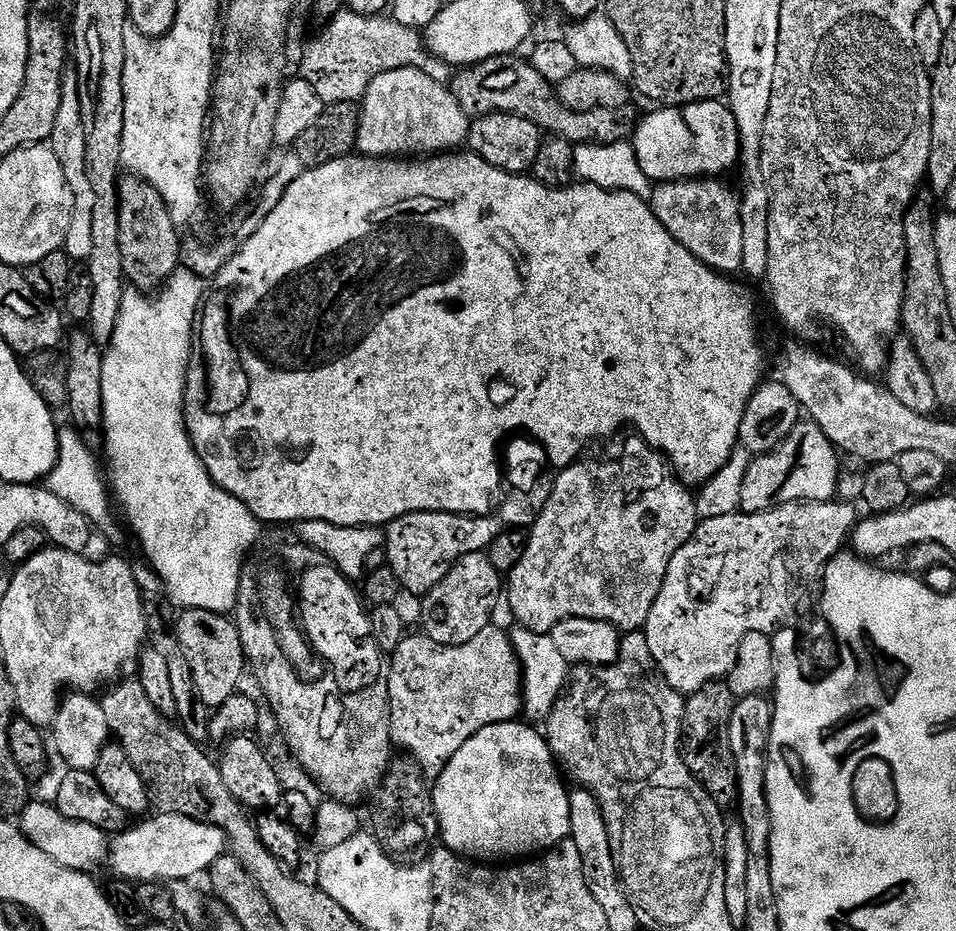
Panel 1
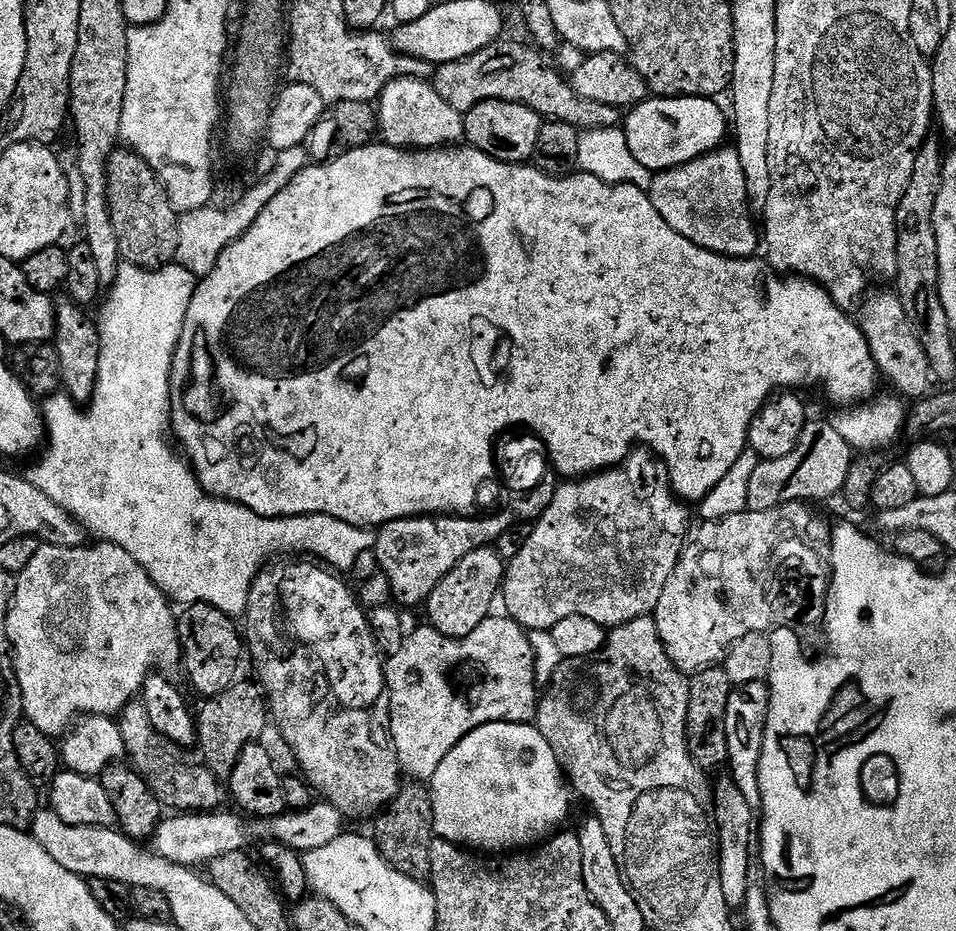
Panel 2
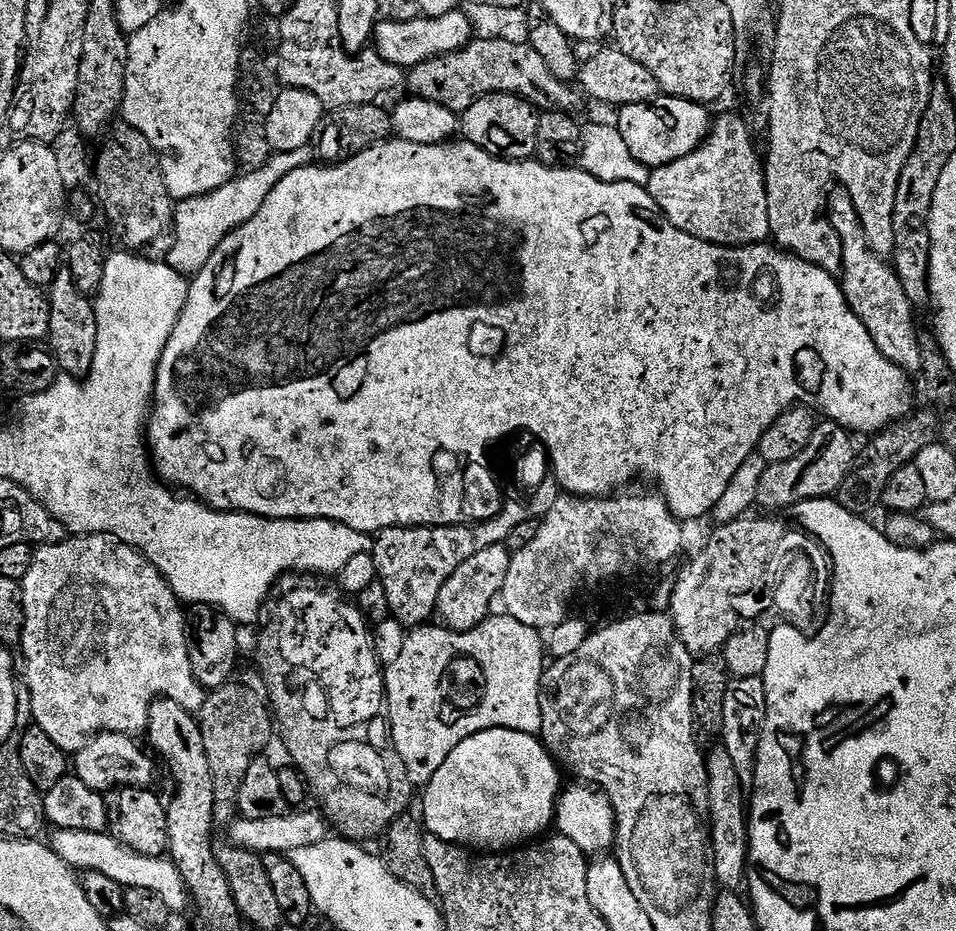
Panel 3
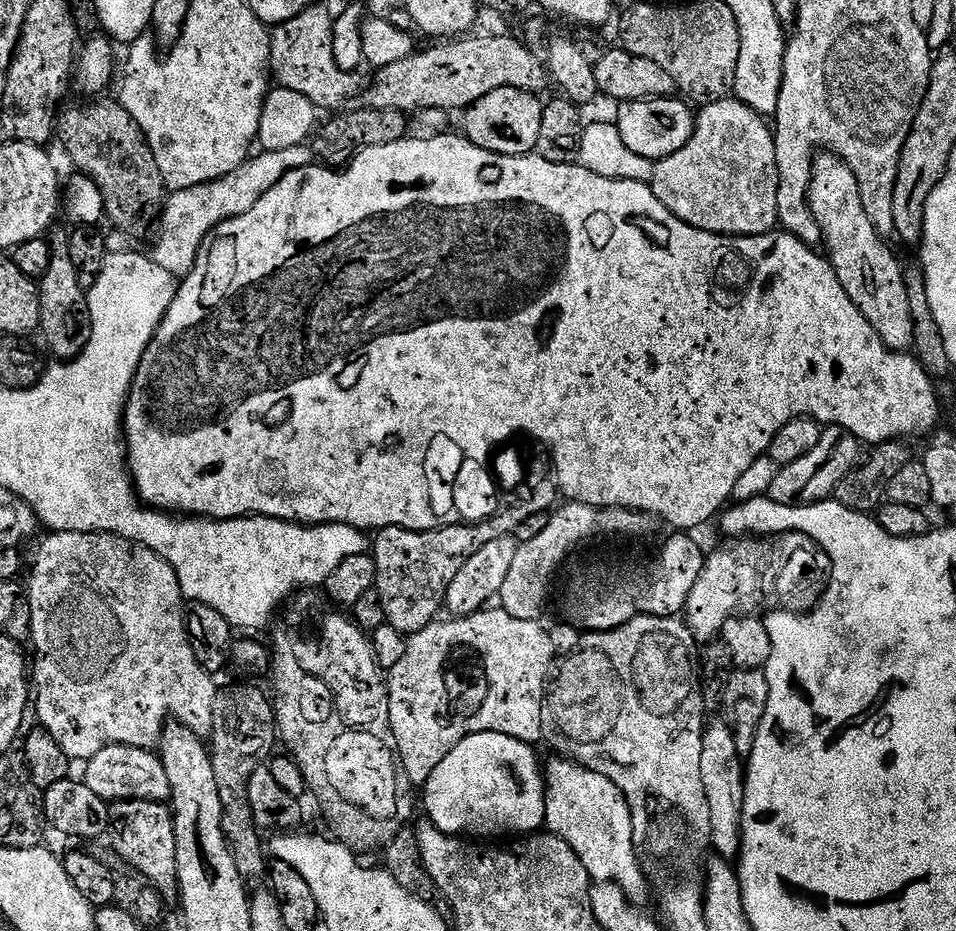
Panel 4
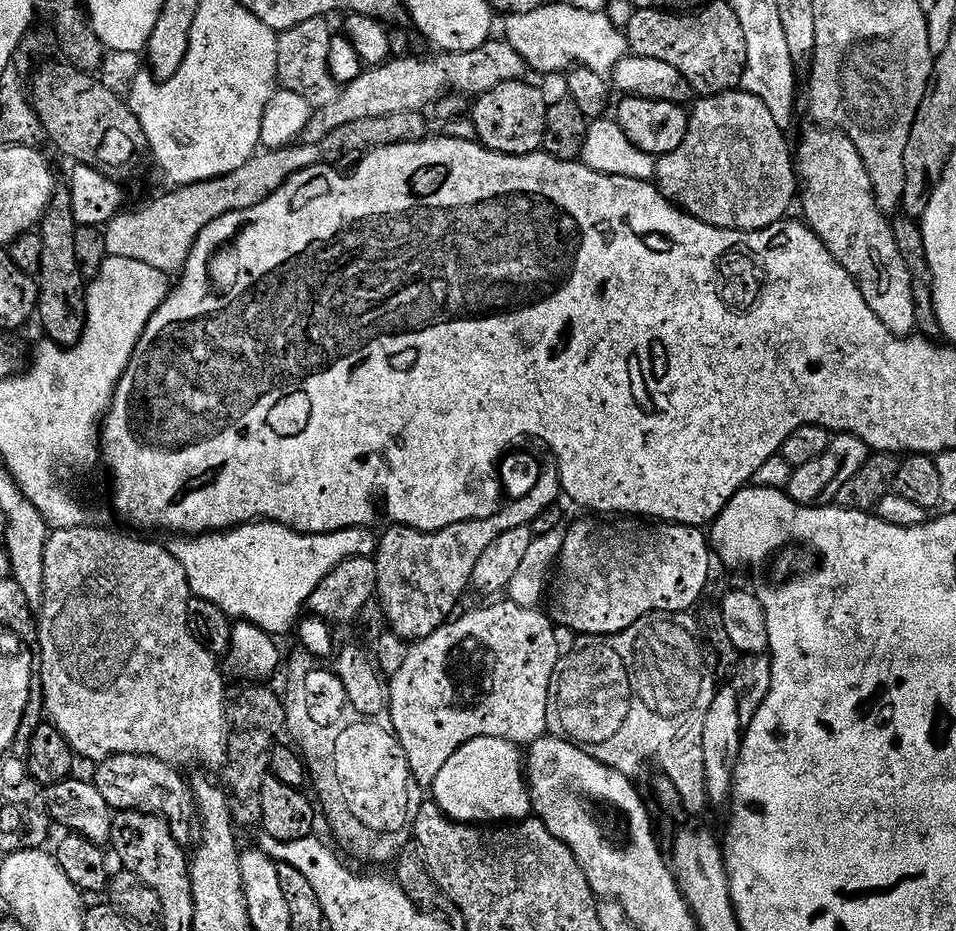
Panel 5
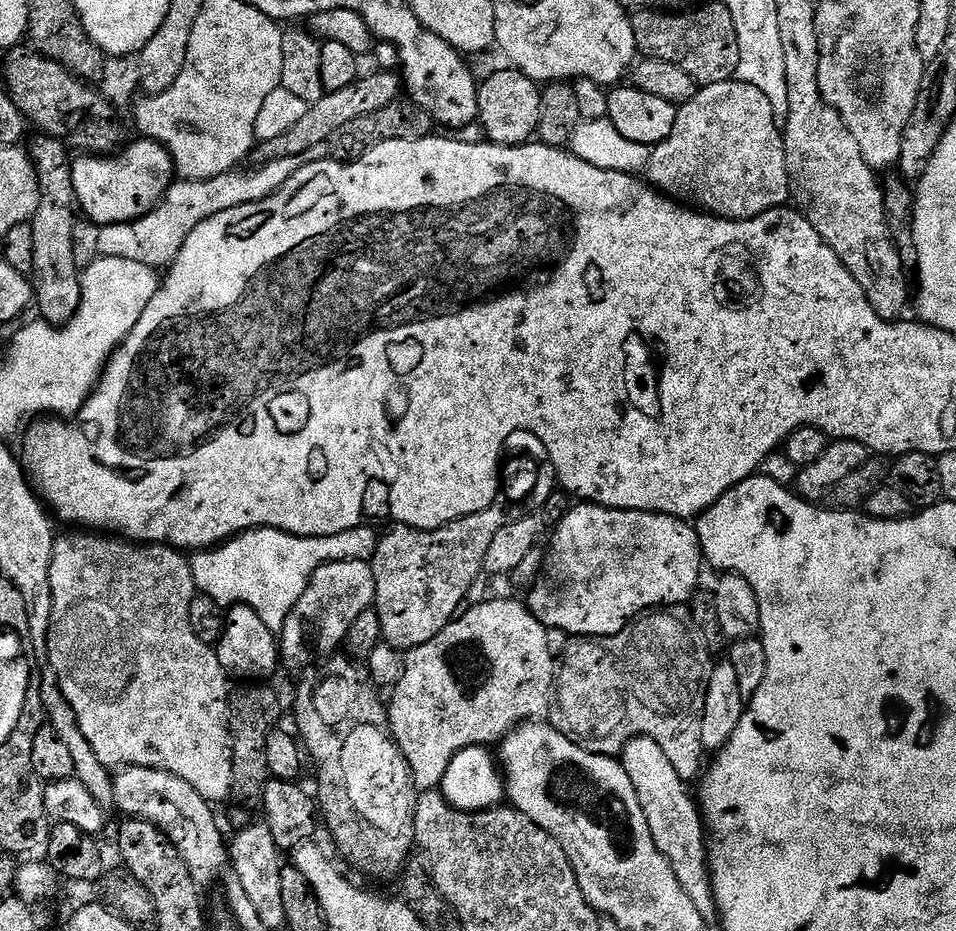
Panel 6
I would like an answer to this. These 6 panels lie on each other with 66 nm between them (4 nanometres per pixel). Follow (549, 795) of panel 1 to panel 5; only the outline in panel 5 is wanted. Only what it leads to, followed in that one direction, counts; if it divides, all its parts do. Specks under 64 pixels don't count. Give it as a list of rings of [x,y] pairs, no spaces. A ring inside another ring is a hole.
[[[474,738],[466,742],[442,766],[438,778],[434,778],[430,789],[431,799],[443,812],[460,824],[474,824],[477,826],[496,826],[501,822],[519,822],[529,819],[532,812],[532,798],[528,795],[528,781],[526,779],[526,764],[522,759],[522,752],[517,745],[502,738]]]

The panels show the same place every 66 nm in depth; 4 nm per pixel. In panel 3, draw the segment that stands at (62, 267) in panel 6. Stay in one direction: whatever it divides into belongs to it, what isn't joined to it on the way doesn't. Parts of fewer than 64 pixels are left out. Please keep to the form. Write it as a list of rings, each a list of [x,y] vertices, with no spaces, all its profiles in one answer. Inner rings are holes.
[[[61,270],[54,278],[51,286],[46,289],[48,297],[48,309],[50,310],[50,330],[46,337],[47,347],[56,359],[56,367],[61,373],[68,376],[83,378],[88,375],[90,366],[94,360],[94,350],[98,346],[98,322],[96,321],[96,309],[93,301],[78,286],[74,286],[74,278],[67,272]]]

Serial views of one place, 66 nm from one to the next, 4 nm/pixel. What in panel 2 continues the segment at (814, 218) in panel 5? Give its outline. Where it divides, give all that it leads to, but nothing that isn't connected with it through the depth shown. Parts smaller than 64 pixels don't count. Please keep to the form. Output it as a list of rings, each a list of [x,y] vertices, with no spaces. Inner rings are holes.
[[[892,290],[874,292],[863,301],[864,320],[862,319],[862,327],[864,336],[868,339],[872,357],[883,379],[887,383],[889,380],[897,388],[895,391],[908,402],[923,400],[933,395],[934,377],[930,358],[926,358],[926,350],[922,350],[922,342],[918,338],[916,327],[910,322],[906,310],[902,310],[899,296]]]

